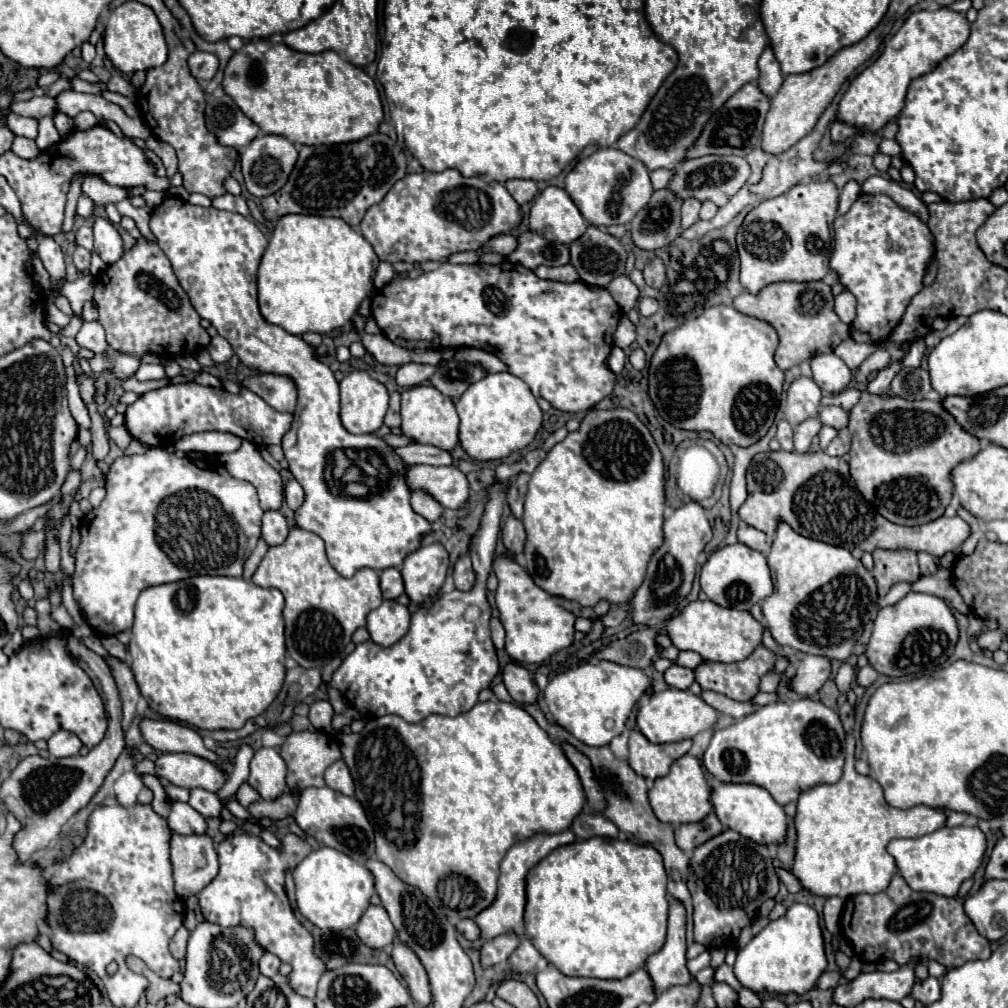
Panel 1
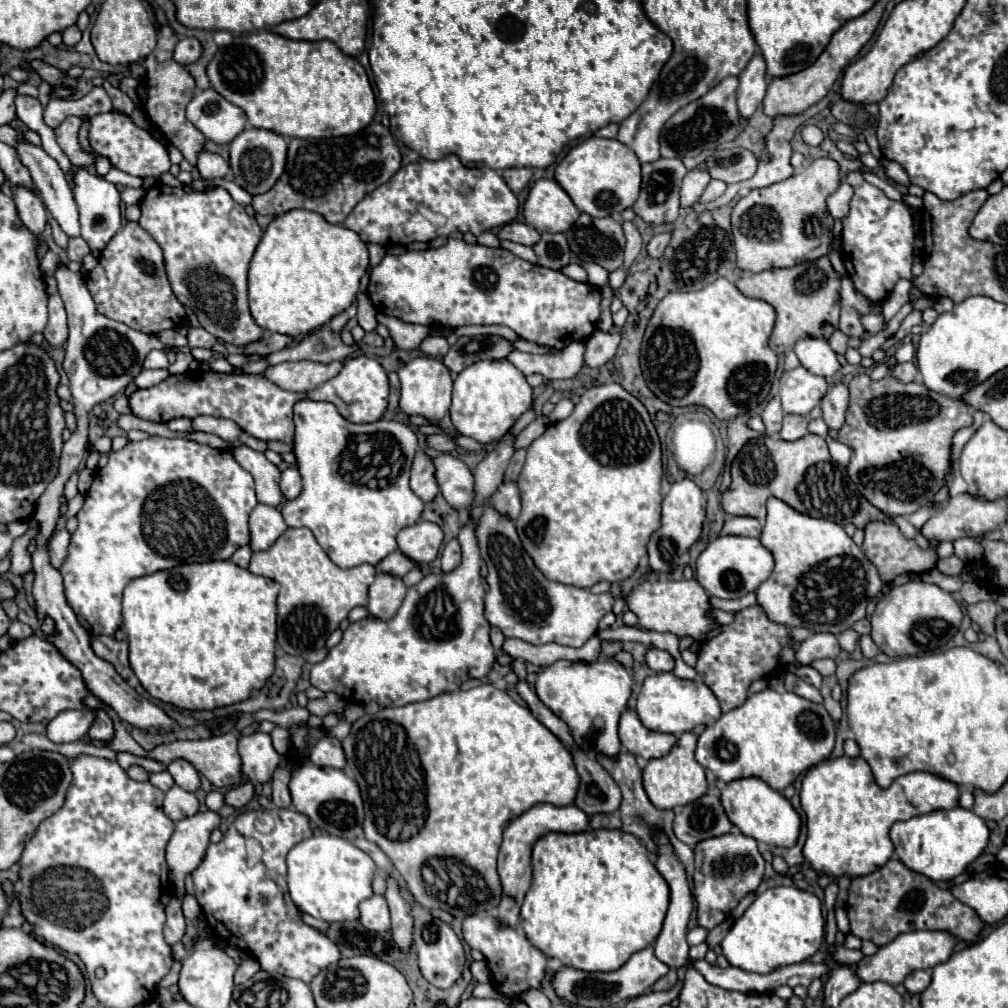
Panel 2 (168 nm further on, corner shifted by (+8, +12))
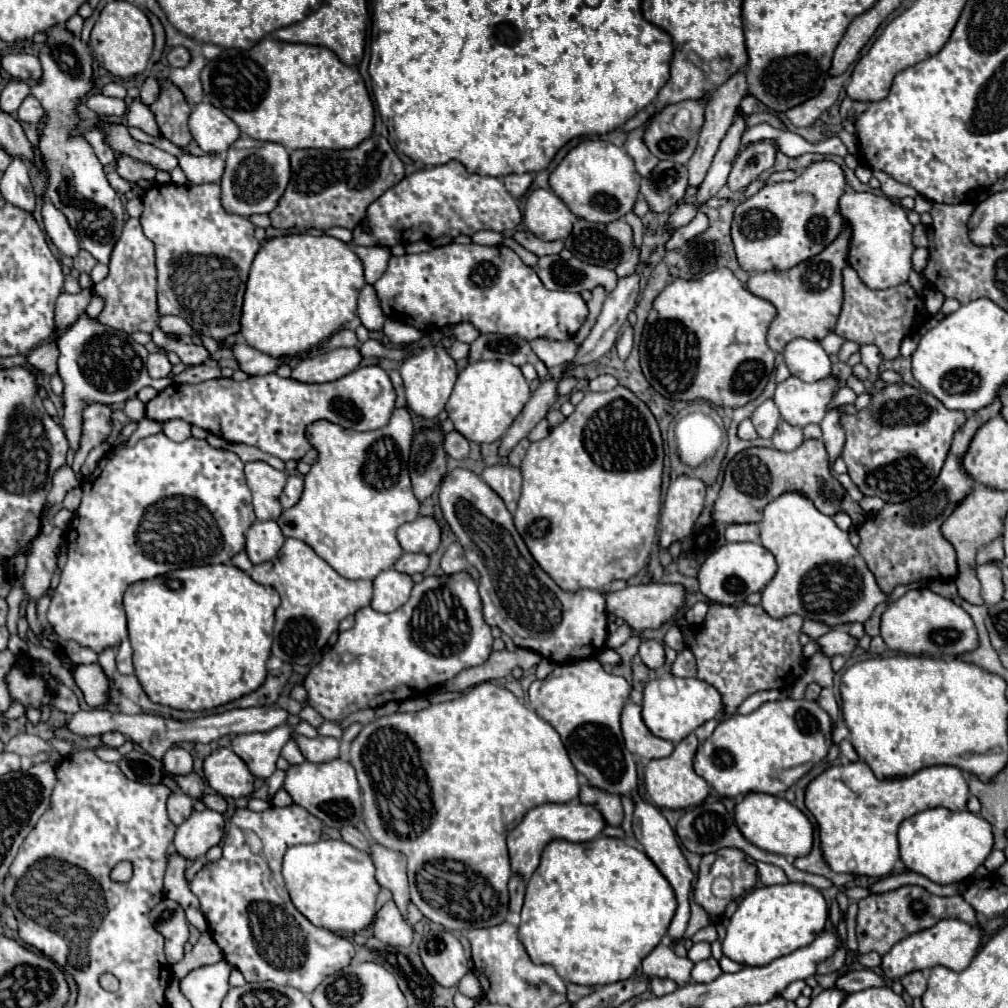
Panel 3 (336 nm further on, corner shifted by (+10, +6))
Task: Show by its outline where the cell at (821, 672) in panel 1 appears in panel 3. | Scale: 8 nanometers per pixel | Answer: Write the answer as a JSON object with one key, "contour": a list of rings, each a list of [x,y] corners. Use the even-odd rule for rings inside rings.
{"contour":[[[830,630],[830,632],[826,632],[824,636],[820,636],[816,642],[818,642],[818,646],[820,646],[820,652],[822,652],[824,656],[828,656],[828,658],[838,656],[838,654],[846,656],[846,654],[850,654],[850,652],[856,648],[856,644],[858,644],[856,638],[848,636],[846,630]]]}

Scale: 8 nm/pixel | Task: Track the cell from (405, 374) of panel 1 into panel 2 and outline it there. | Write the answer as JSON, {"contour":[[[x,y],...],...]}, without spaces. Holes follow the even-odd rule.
{"contour":[[[436,336],[436,338],[426,338],[426,340],[422,342],[422,346],[420,346],[420,350],[422,350],[426,356],[438,356],[438,358],[444,358],[446,352],[448,352],[448,348],[450,348],[448,340],[446,340],[446,338],[440,338],[440,336]]]}

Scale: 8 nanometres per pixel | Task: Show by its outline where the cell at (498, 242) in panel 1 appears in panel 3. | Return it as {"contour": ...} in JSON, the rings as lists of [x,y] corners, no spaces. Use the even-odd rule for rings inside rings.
{"contour":[[[530,230],[524,232],[514,232],[512,236],[520,246],[524,246],[528,252],[536,254],[536,256],[544,256],[544,254],[558,254],[564,248],[562,240],[554,240],[554,242],[544,242],[540,238],[536,238]]]}

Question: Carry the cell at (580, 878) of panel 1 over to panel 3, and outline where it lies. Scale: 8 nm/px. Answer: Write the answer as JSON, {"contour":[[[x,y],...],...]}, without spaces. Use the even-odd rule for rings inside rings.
{"contour":[[[598,836],[598,838],[594,838],[590,842],[582,842],[582,844],[574,844],[574,842],[568,842],[568,840],[552,840],[542,852],[540,866],[536,868],[536,872],[532,874],[532,878],[526,884],[522,922],[520,922],[518,930],[520,930],[520,940],[522,940],[530,960],[534,964],[554,966],[554,970],[566,982],[574,982],[574,984],[582,984],[582,986],[596,986],[596,984],[612,984],[612,982],[618,982],[618,980],[632,978],[636,974],[636,970],[640,968],[642,958],[648,956],[656,948],[660,938],[666,934],[674,912],[676,912],[676,898],[674,898],[674,890],[668,884],[668,880],[660,874],[660,870],[654,866],[654,862],[644,852],[628,846],[624,840],[608,838],[608,836]]]}

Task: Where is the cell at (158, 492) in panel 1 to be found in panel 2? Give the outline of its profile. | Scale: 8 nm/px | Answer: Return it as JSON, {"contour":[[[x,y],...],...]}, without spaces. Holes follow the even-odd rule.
{"contour":[[[148,436],[146,440],[140,442],[128,442],[122,450],[112,452],[108,458],[108,464],[96,472],[96,478],[86,494],[84,506],[78,512],[78,528],[72,534],[70,546],[68,546],[68,556],[60,568],[60,574],[64,578],[64,594],[68,606],[74,610],[80,626],[90,634],[90,638],[96,636],[114,636],[114,632],[122,624],[122,590],[126,584],[134,578],[154,574],[158,570],[174,568],[178,564],[188,564],[188,562],[212,562],[212,560],[230,560],[230,556],[244,544],[250,542],[250,532],[248,532],[248,516],[256,506],[256,494],[254,494],[254,480],[252,476],[234,460],[232,452],[228,450],[216,450],[208,444],[200,444],[188,438],[160,438],[160,436]]]}

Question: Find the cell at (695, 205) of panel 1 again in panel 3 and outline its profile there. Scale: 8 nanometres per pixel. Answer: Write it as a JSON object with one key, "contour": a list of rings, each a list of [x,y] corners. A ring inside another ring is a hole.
{"contour":[[[738,70],[738,72],[736,72],[728,82],[724,82],[722,86],[718,86],[718,88],[712,92],[710,102],[708,102],[708,106],[706,106],[706,116],[704,116],[704,118],[706,118],[706,122],[704,122],[702,132],[700,132],[698,148],[696,148],[694,156],[690,158],[690,162],[686,164],[688,174],[690,174],[688,184],[690,184],[692,188],[698,188],[698,186],[702,184],[702,178],[706,178],[706,170],[710,170],[710,162],[712,162],[712,158],[714,158],[714,154],[716,154],[716,150],[718,150],[718,146],[720,146],[720,140],[724,138],[724,134],[726,134],[728,126],[732,124],[732,118],[734,118],[734,114],[736,114],[738,102],[742,100],[742,96],[746,94],[746,90],[748,90],[746,76],[744,76],[744,72],[742,72],[742,70]]]}

